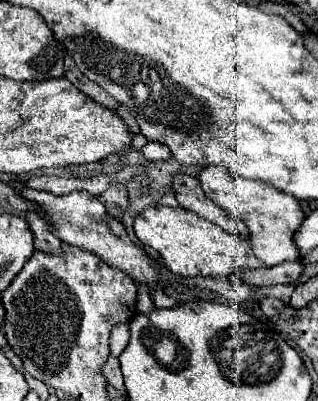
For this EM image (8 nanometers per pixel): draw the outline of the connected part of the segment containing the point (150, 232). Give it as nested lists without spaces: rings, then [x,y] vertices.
[[[154,205],[144,209],[134,219],[134,233],[142,245],[152,247],[160,253],[164,265],[170,273],[182,275],[182,277],[228,277],[238,273],[248,263],[246,243],[224,229],[220,229],[214,223],[208,223],[206,219],[198,217],[192,211],[186,211],[182,207],[164,207]]]

